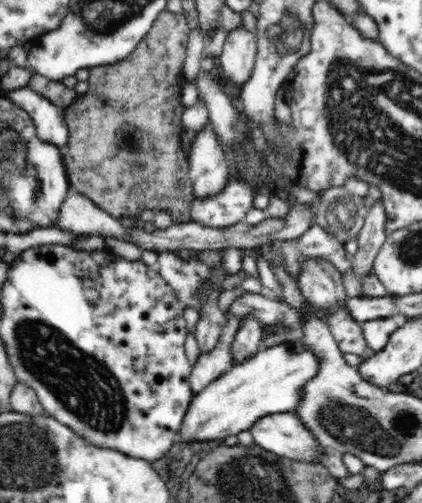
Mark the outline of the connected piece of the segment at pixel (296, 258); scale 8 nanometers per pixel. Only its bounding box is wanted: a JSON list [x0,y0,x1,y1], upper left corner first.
[247,224,353,282]

